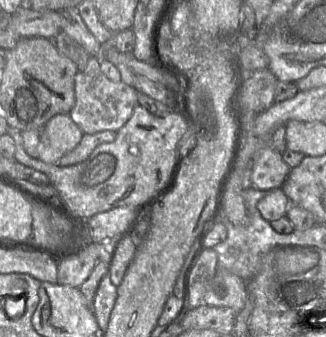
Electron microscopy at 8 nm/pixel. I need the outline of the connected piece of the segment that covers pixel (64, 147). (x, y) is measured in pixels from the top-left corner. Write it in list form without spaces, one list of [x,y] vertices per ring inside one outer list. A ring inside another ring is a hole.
[[[58,114],[43,127],[42,141],[39,146],[39,159],[56,164],[81,141],[84,133],[72,120],[70,114]]]

